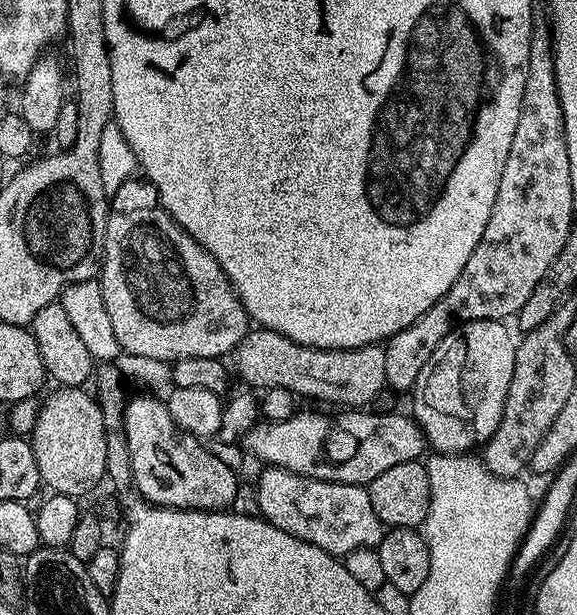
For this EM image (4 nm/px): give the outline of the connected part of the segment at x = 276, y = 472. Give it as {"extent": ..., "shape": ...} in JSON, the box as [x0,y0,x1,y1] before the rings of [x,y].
{"extent":[257,465,384,557],"shape":[[[269,465],[261,468],[262,476],[258,479],[257,514],[268,520],[276,529],[284,529],[284,533],[292,533],[292,537],[300,537],[300,541],[308,541],[329,555],[345,557],[361,547],[377,548],[383,537],[384,526],[380,517],[372,507],[369,493],[365,486],[356,483],[336,483],[332,479],[313,479],[292,473],[288,469],[280,469]]]}

